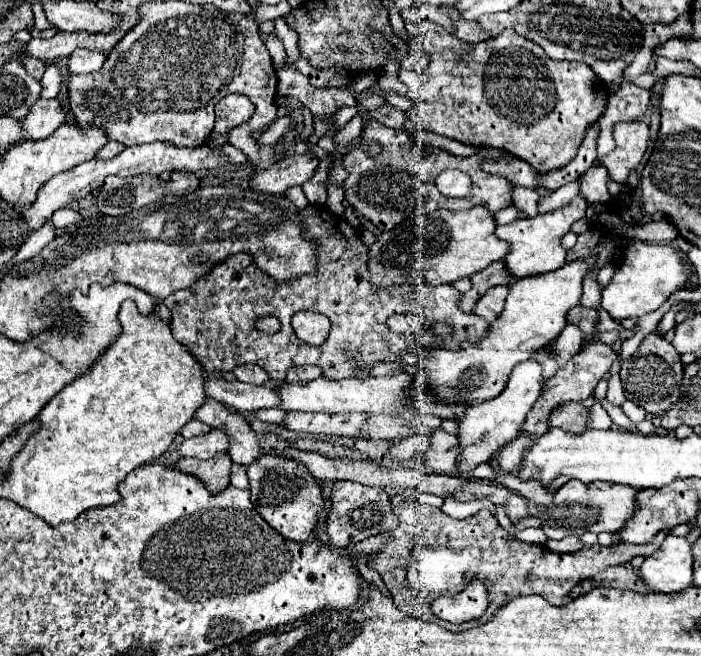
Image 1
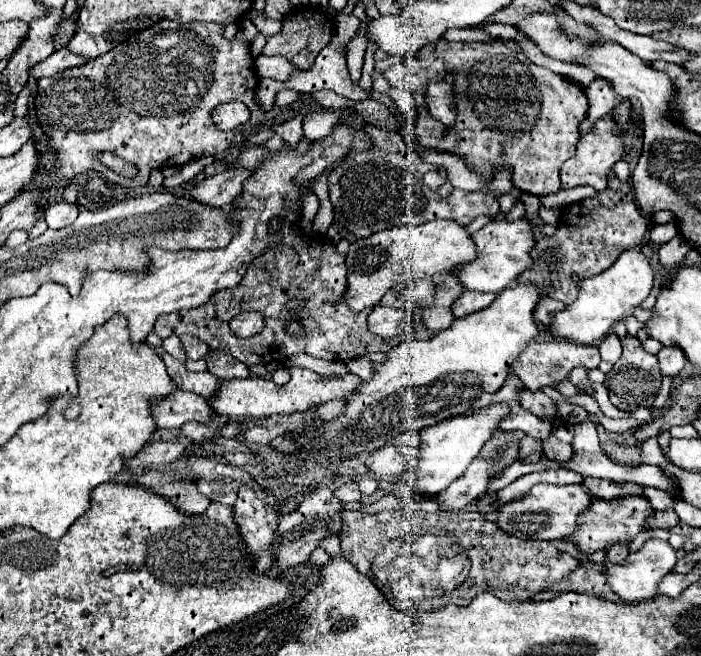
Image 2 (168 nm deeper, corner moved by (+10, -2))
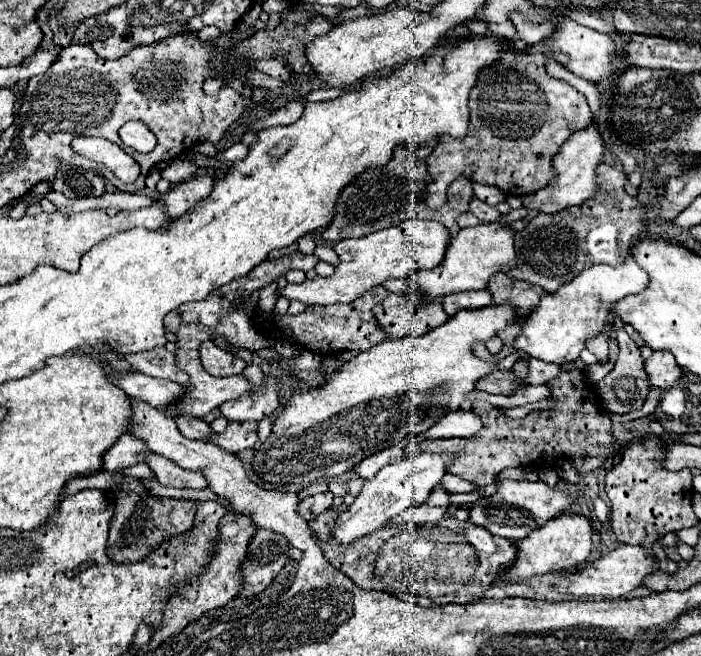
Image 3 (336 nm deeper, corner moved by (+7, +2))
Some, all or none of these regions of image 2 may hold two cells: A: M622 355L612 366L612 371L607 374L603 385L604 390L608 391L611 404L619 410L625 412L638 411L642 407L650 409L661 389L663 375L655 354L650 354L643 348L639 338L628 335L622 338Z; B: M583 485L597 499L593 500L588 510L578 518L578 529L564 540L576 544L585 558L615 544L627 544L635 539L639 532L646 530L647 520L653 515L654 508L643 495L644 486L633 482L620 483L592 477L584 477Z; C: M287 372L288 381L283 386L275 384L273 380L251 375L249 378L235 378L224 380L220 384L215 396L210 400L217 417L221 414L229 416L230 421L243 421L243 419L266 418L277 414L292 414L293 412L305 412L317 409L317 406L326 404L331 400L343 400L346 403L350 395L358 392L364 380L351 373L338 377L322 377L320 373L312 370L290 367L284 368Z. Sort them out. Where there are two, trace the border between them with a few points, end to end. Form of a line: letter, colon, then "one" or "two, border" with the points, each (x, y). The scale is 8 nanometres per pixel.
A: one
B: two, border (642, 495), (630, 494), (597, 499)
C: one

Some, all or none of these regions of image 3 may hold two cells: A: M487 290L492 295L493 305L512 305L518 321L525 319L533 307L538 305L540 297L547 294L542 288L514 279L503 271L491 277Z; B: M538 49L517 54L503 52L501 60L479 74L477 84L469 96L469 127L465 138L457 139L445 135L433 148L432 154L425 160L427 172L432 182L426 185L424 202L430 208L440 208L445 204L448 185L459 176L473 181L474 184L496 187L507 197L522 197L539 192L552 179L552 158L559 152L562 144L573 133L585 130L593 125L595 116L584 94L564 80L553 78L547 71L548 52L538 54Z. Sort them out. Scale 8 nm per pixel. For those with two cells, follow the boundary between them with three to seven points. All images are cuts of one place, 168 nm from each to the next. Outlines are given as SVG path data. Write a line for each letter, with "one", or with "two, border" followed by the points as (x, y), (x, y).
A: one
B: one

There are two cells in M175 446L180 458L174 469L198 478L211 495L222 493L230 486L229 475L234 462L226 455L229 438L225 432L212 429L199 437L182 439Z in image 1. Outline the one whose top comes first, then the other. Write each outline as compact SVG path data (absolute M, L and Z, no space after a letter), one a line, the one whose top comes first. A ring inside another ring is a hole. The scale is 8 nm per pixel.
M212 429L211 432L199 437L182 439L175 446L179 457L209 460L220 455L226 455L229 438L225 432Z
M220 455L209 460L180 457L173 467L180 472L190 474L191 477L198 478L207 487L209 494L217 495L230 486L229 475L233 463L228 455Z

